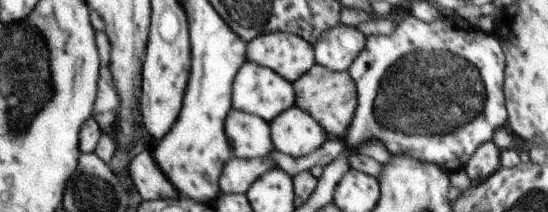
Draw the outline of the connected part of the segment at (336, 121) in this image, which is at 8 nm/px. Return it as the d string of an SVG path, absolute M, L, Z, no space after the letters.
M316 64L306 75L299 77L293 87L296 107L311 115L327 135L332 138L346 138L358 105L357 89L348 71L330 71Z

